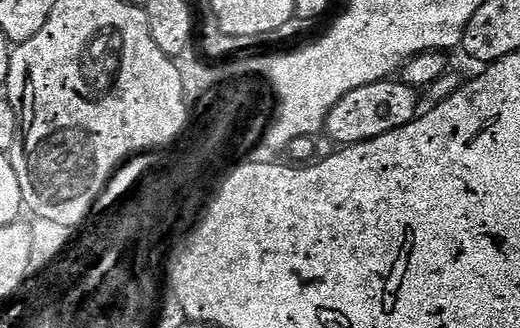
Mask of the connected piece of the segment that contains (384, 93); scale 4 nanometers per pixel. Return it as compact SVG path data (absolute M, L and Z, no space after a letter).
M402 79L375 81L366 87L358 87L358 91L350 91L350 95L342 95L342 99L338 99L338 103L334 103L330 115L324 121L323 132L328 133L329 139L337 141L335 144L340 147L378 139L378 135L390 135L390 131L398 131L398 127L406 127L416 120L422 109L420 97L421 94Z

